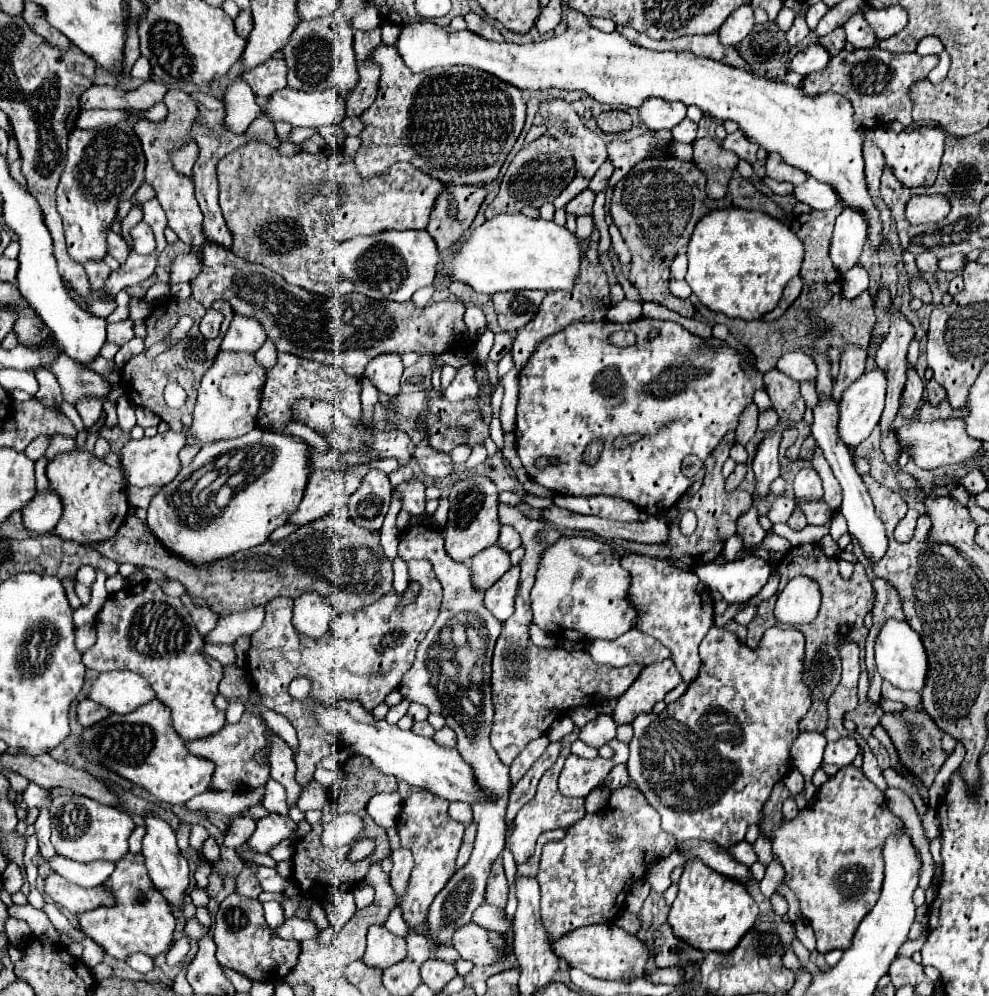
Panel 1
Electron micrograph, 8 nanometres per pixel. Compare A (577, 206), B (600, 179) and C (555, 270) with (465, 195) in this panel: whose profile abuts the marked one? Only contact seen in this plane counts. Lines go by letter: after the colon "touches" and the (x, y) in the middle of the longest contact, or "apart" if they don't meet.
A: apart
B: apart
C: touches (459, 243)

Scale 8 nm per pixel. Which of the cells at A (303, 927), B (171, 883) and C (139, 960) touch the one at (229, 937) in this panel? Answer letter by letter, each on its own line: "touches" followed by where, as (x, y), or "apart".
A: touches (287, 939)
B: apart
C: apart

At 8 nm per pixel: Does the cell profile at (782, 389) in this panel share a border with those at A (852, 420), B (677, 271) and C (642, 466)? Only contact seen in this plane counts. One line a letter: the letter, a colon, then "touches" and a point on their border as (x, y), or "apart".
A: apart
B: apart
C: touches (763, 381)

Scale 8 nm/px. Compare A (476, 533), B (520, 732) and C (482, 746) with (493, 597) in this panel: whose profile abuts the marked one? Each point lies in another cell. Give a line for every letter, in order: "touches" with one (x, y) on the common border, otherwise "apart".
A: apart
B: touches (515, 594)
C: touches (489, 611)

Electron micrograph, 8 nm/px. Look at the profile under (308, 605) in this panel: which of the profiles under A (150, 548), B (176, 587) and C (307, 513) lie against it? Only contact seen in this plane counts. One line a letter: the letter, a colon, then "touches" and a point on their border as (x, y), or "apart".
A: touches (322, 595)
B: apart
C: apart

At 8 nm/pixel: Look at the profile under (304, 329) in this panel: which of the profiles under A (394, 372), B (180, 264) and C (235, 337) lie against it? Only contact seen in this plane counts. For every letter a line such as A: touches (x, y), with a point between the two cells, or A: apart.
A: touches (377, 356)
B: touches (200, 270)
C: touches (255, 318)

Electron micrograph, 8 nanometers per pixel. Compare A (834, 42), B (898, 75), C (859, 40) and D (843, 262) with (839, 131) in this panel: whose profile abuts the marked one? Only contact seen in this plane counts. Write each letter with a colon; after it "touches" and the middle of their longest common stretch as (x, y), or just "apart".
A: apart
B: touches (843, 96)
C: apart
D: touches (862, 213)

